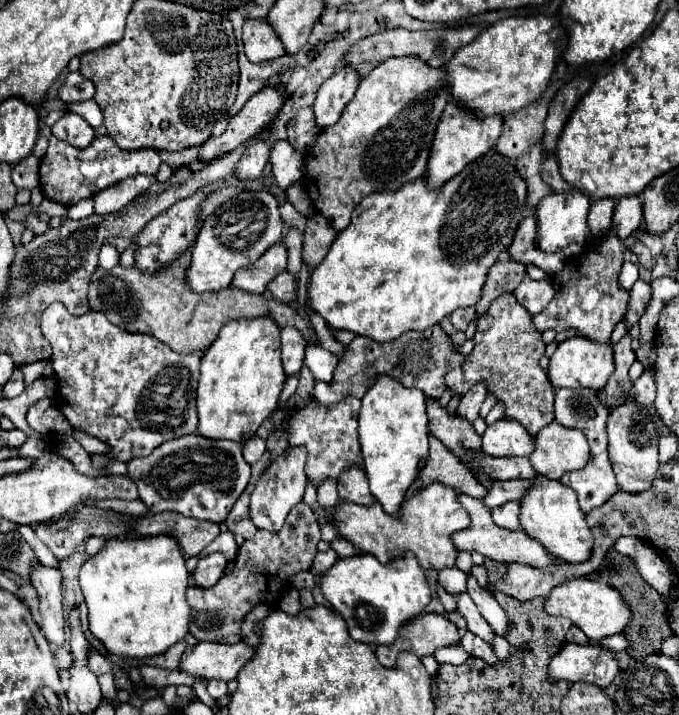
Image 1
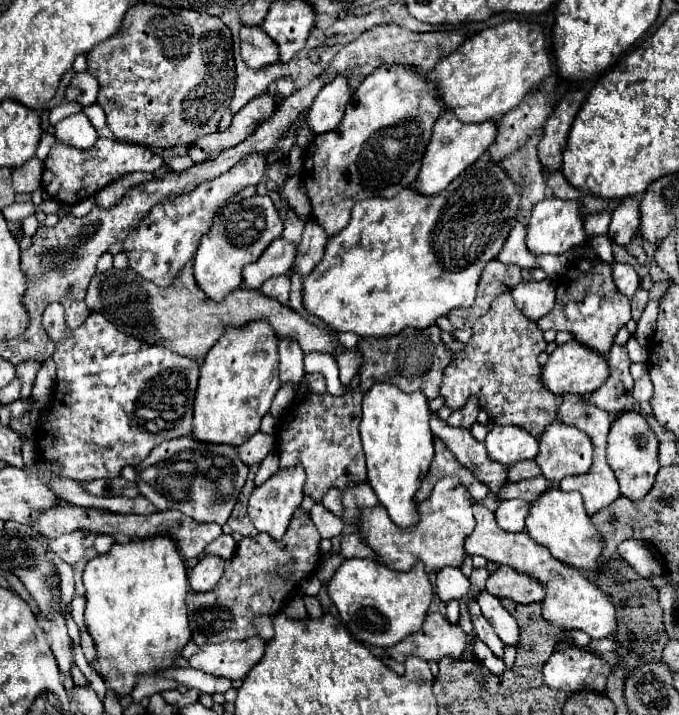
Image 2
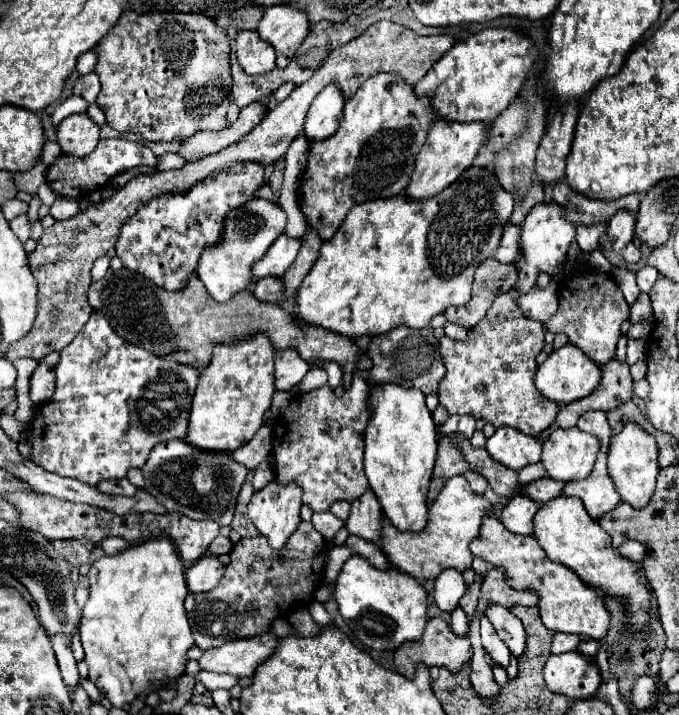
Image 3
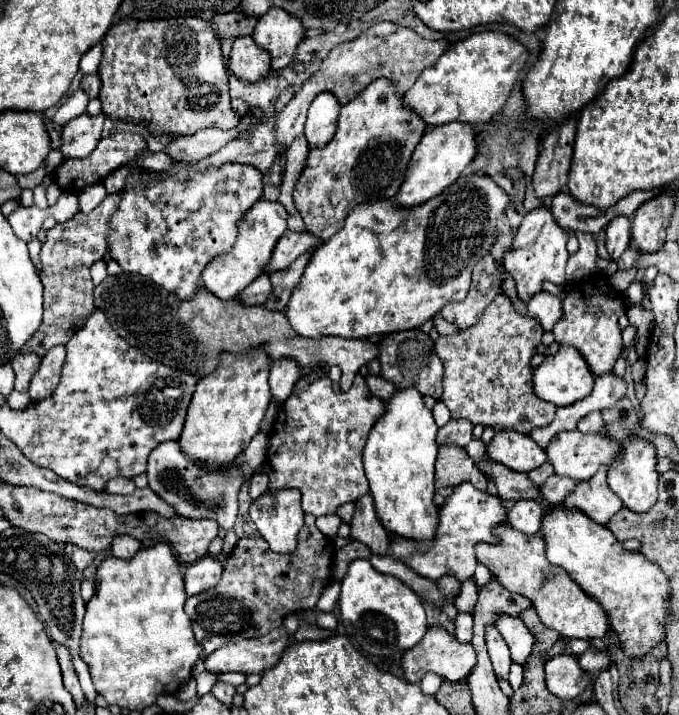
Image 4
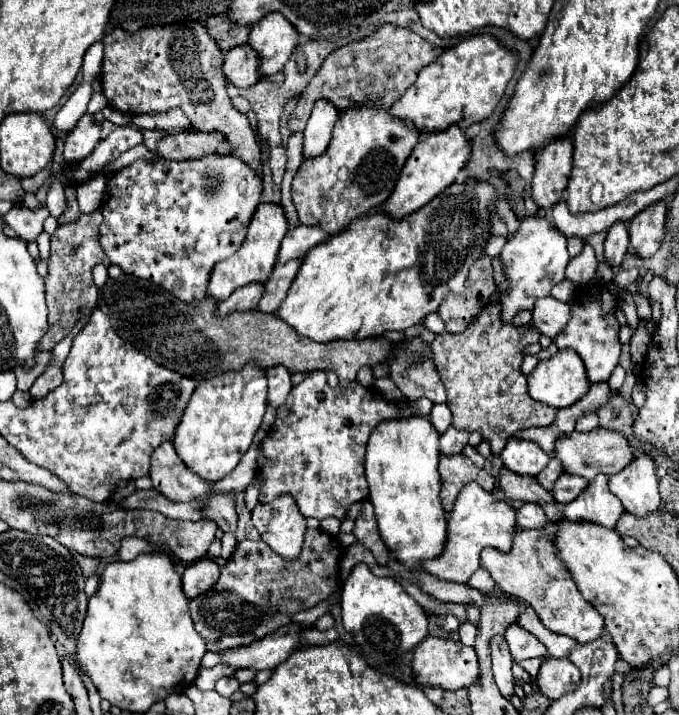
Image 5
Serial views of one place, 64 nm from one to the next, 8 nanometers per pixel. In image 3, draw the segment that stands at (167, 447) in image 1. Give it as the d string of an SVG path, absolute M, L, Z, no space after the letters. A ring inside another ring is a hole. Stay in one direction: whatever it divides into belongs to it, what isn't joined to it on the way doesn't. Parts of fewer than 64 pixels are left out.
M168 440L152 450L142 474L144 490L158 498L168 512L182 512L188 518L212 518L220 526L230 526L248 468L238 464L228 452L196 450L186 440Z

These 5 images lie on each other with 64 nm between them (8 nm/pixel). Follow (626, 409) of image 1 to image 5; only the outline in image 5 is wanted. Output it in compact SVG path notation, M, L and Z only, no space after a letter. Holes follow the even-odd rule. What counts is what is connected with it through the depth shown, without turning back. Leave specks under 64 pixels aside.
M646 452L636 454L628 468L612 474L608 486L624 504L626 512L634 516L646 516L660 506L656 464Z

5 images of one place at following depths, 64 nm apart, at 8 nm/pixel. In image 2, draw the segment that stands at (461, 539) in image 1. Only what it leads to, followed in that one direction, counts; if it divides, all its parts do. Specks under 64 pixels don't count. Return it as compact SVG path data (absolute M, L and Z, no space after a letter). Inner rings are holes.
M474 502L472 510L476 518L476 528L472 536L468 536L464 542L466 554L470 556L480 554L486 560L492 560L496 564L508 564L518 572L526 572L528 576L546 584L548 592L546 598L542 600L542 616L548 622L564 626L566 630L582 630L590 638L606 638L616 632L618 618L616 618L616 606L612 604L612 598L606 596L594 582L590 582L578 568L564 566L556 558L552 558L552 554L544 546L534 542L528 536L528 532L512 534L498 528L494 514L482 502Z

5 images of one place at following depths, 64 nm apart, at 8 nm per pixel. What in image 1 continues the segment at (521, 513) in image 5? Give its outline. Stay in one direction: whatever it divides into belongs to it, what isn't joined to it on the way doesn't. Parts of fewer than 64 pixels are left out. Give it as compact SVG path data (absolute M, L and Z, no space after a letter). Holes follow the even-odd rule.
M506 502L498 508L492 510L492 518L500 528L508 528L508 530L516 530L520 528L518 522L518 502Z

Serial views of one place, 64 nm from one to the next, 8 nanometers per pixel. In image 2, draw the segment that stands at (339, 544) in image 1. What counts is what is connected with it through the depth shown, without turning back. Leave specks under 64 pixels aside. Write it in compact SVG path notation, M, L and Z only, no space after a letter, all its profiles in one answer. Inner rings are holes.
M344 532L342 534L342 542L340 542L340 554L344 556L344 558L354 558L354 556L368 556L368 558L372 558L372 560L378 560L378 556L372 552L372 550L368 550L366 546L362 546L362 542L358 542L358 536L356 534L352 534L352 532Z

